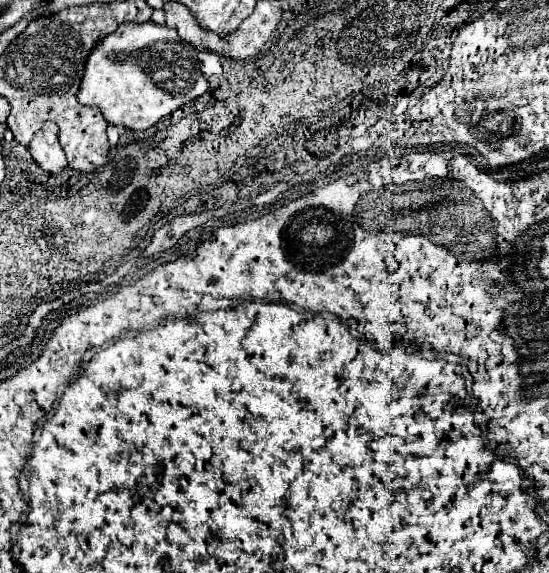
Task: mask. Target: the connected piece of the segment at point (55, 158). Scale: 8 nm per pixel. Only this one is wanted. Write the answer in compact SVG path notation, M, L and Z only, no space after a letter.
M51 121L43 123L43 127L33 135L29 151L33 159L49 173L57 173L67 165L67 157L59 145L59 129Z

